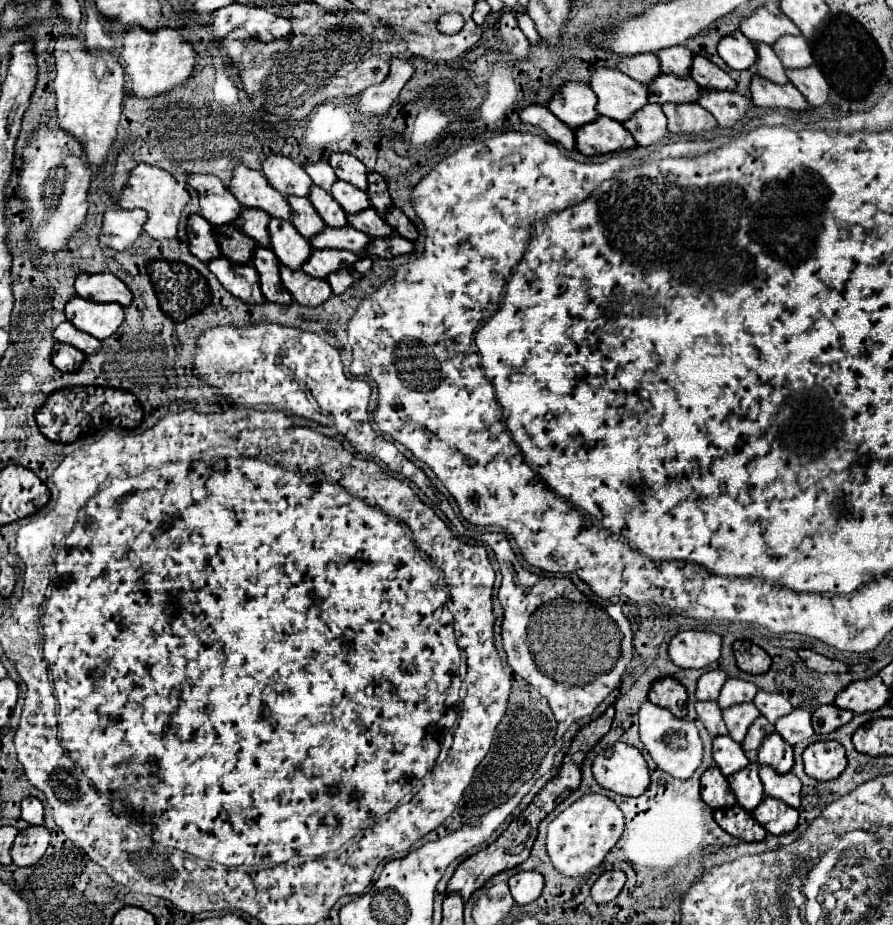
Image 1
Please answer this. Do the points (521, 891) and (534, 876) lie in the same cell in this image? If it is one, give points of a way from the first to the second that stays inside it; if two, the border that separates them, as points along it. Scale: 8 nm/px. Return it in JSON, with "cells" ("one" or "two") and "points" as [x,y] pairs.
{"cells":"one","points":[[533,889]]}

